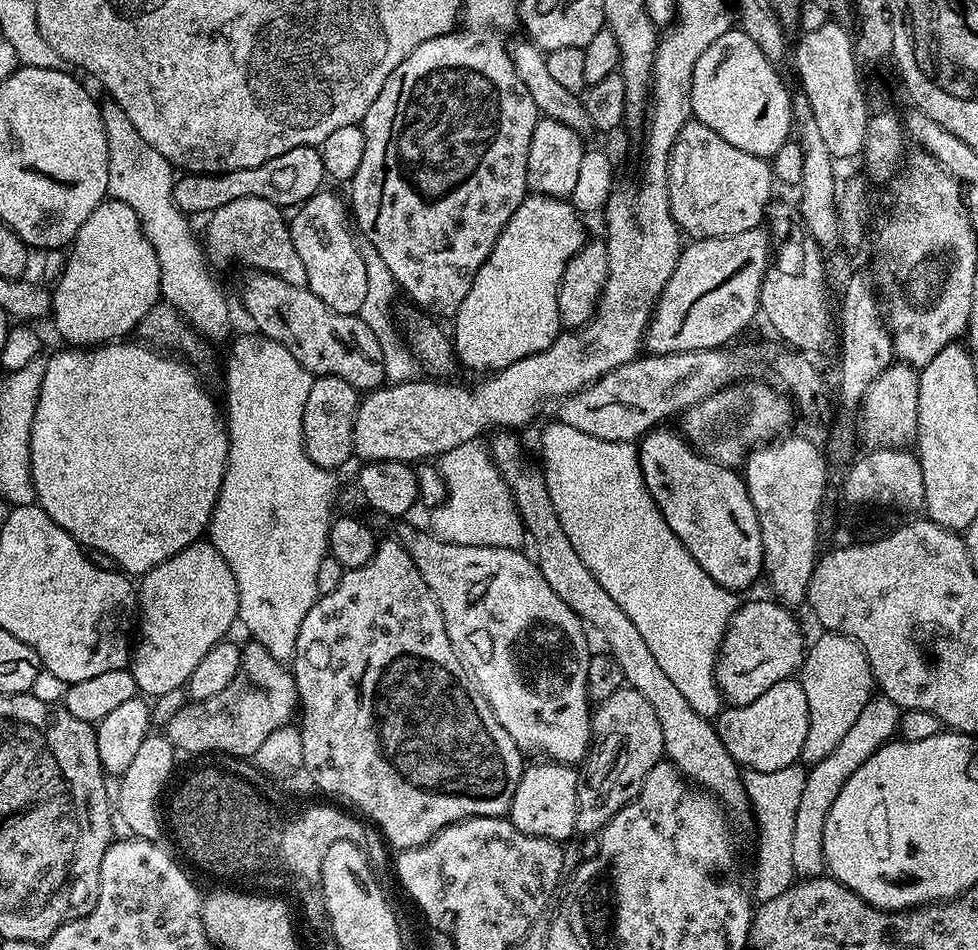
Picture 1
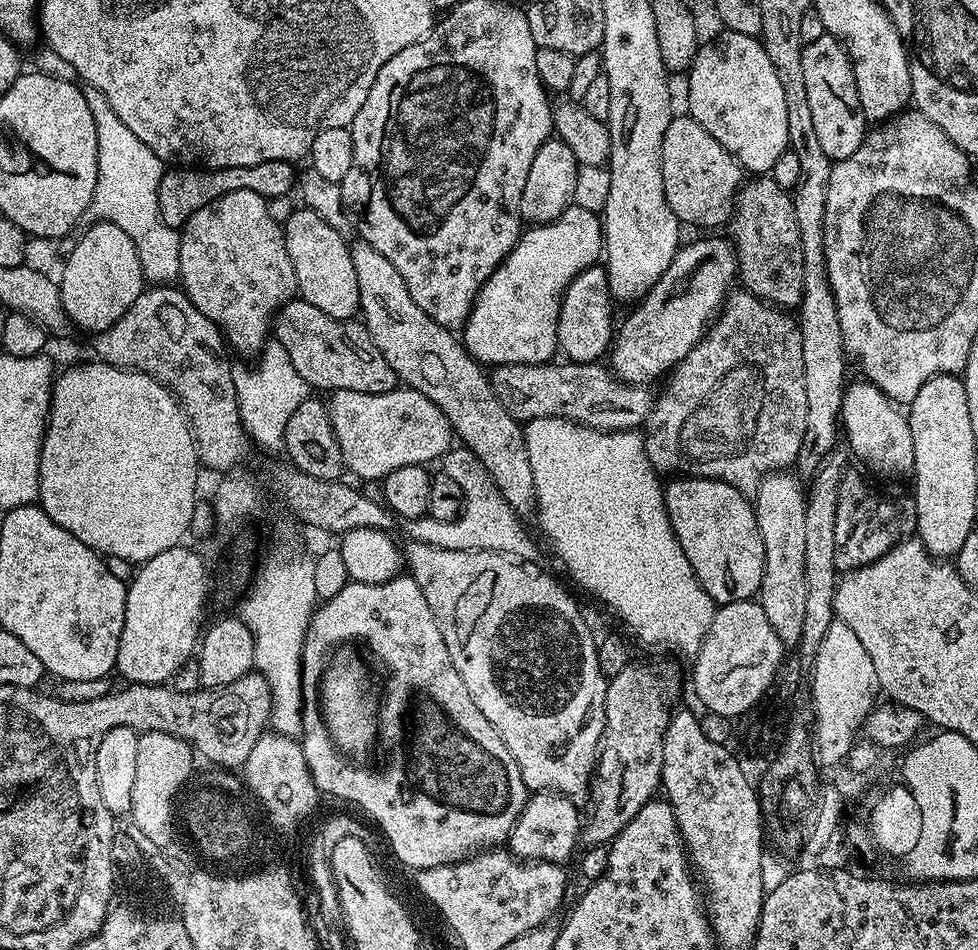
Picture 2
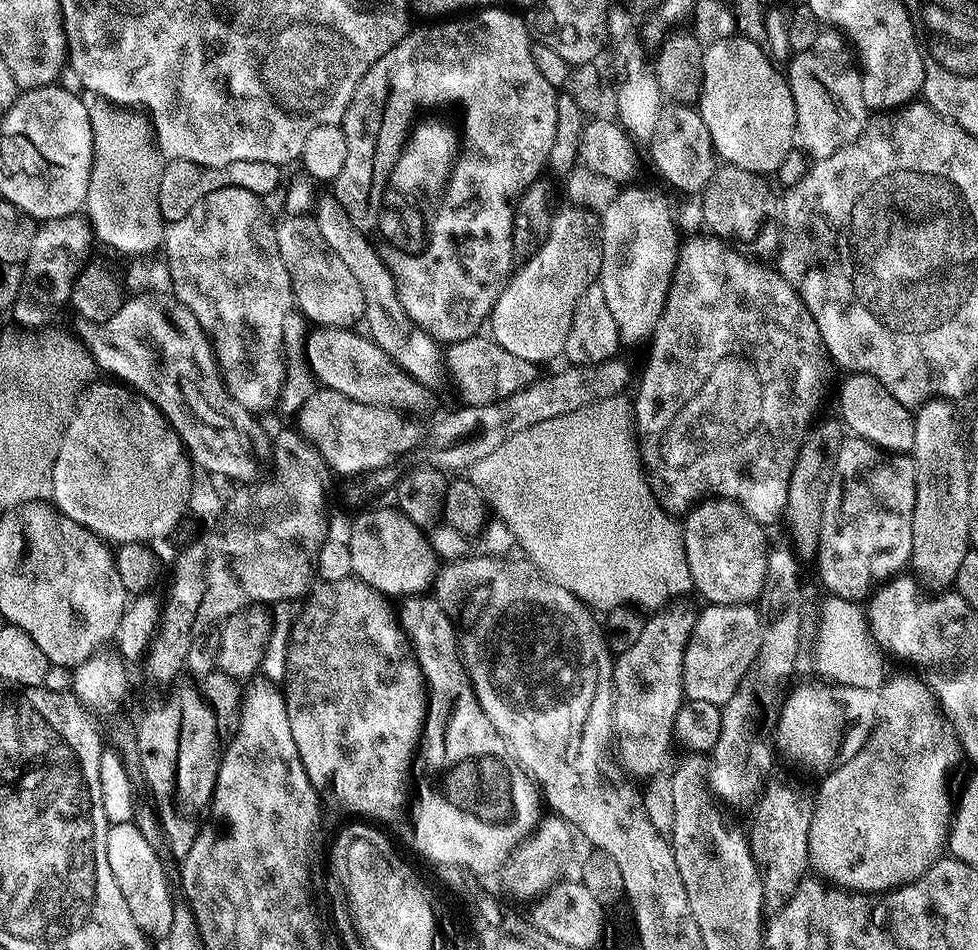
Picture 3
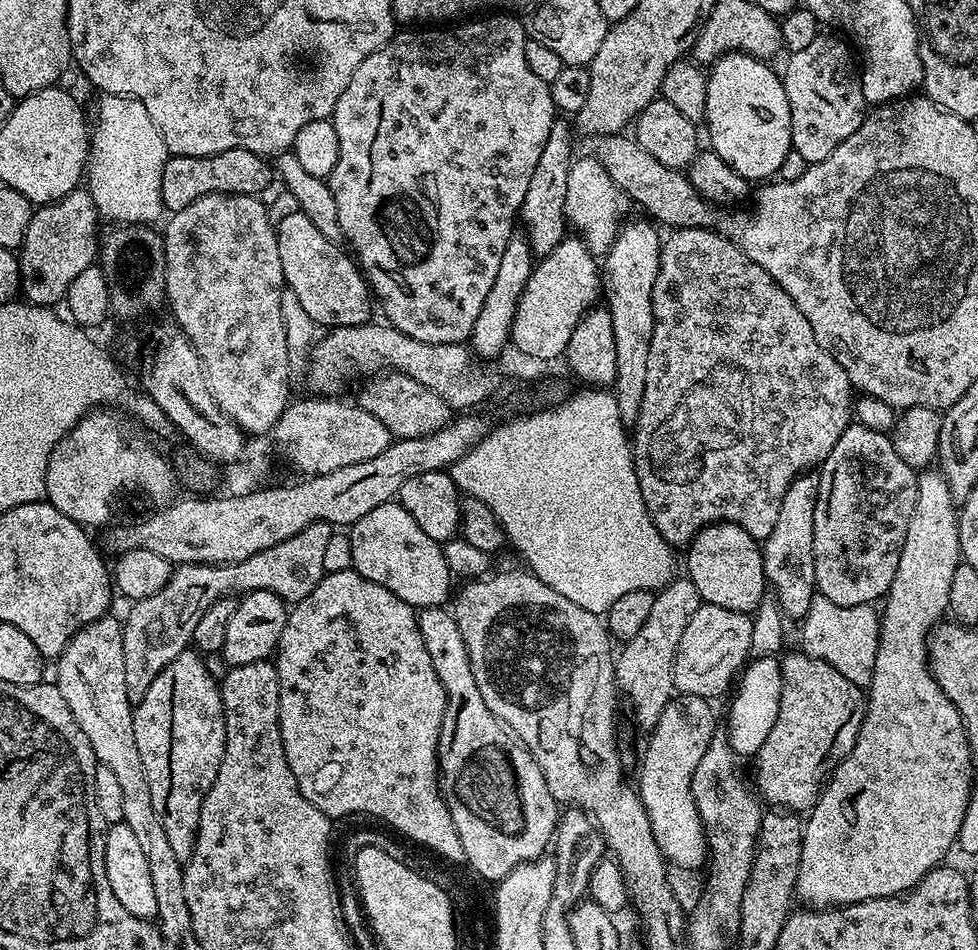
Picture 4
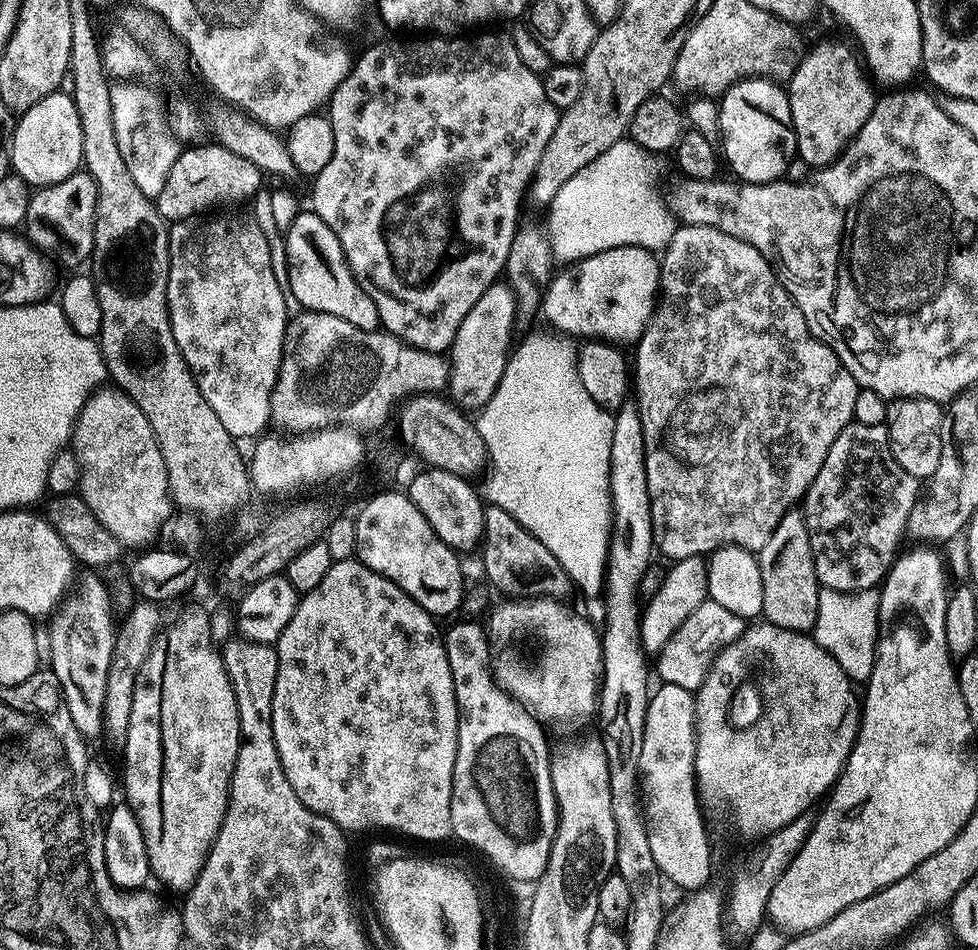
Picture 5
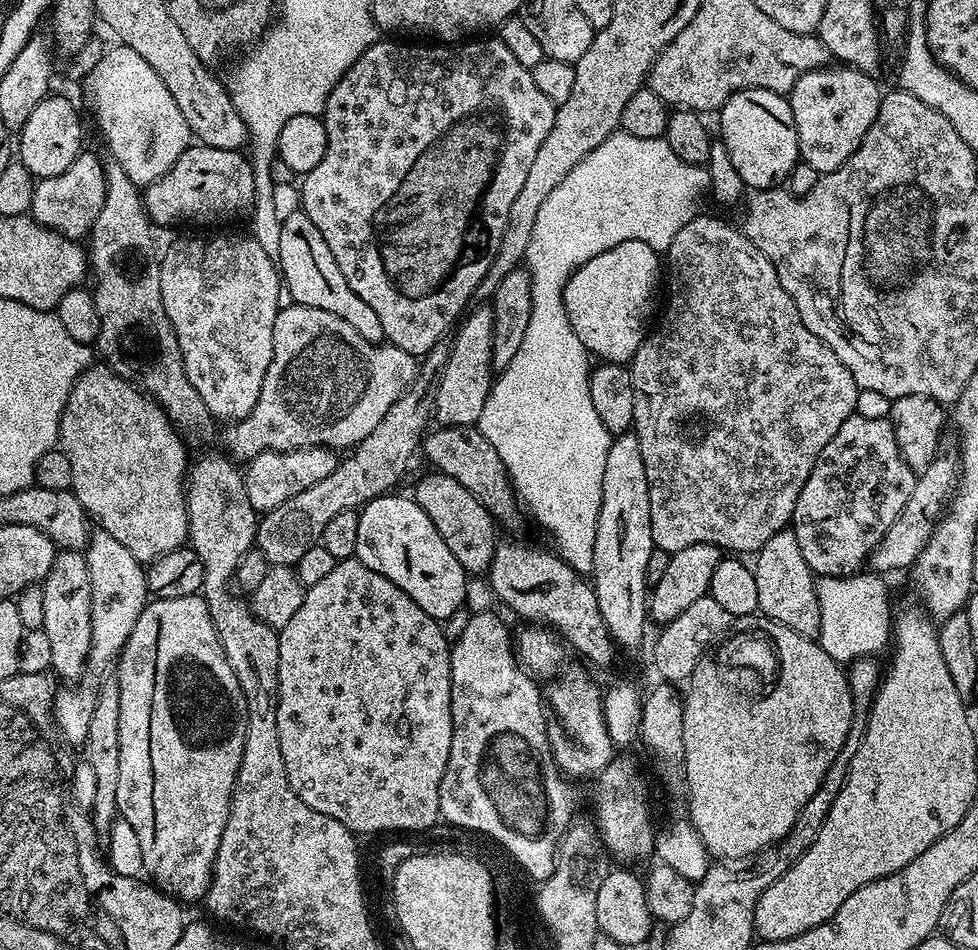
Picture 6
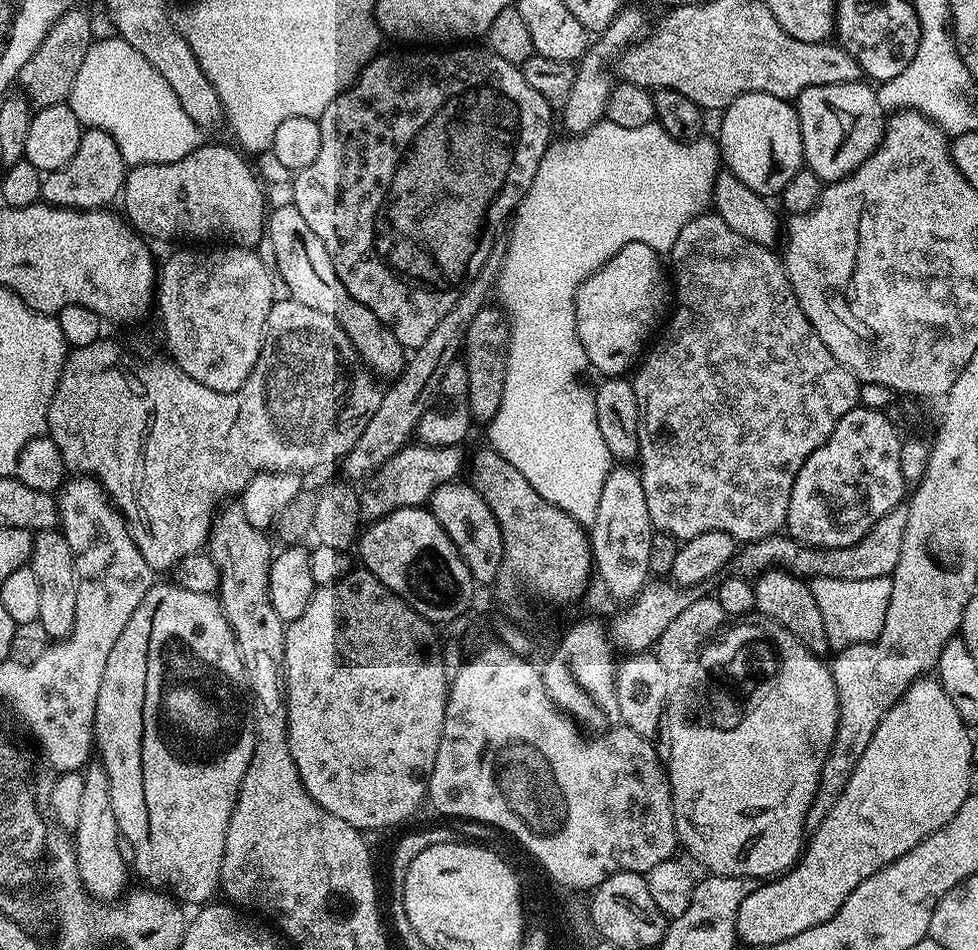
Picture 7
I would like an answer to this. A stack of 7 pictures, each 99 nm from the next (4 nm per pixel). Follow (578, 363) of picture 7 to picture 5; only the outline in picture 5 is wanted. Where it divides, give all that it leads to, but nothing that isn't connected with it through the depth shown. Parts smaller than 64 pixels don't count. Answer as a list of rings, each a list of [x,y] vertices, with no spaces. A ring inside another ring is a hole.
[[[635,140],[614,142],[610,150],[598,154],[590,166],[578,170],[547,209],[552,255],[560,262],[579,262],[599,252],[633,244],[649,250],[663,250],[676,233],[678,222],[664,205],[661,189],[656,189],[648,169],[649,153]],[[560,334],[552,336],[528,336],[524,341],[515,345],[514,351],[508,357],[508,365],[498,382],[498,390],[486,402],[483,408],[479,409],[474,423],[480,432],[480,437],[484,443],[487,463],[492,463],[492,473],[488,476],[488,481],[482,487],[482,496],[487,503],[502,506],[510,518],[514,518],[530,534],[546,546],[546,550],[558,562],[558,566],[564,575],[573,585],[580,587],[580,592],[584,596],[599,597],[606,588],[606,569],[608,567],[608,548],[612,538],[612,495],[610,494],[610,438],[614,434],[613,413],[607,408],[601,408],[590,394],[586,394],[586,386],[582,386],[582,378],[578,378],[576,369],[576,349],[577,345],[571,339]]]

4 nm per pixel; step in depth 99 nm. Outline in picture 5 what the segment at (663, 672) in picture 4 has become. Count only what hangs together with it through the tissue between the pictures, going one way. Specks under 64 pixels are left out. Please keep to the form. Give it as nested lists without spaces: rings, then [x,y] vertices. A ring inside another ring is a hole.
[[[704,556],[682,558],[667,567],[658,594],[654,594],[639,613],[640,646],[648,654],[659,654],[662,646],[670,642],[674,630],[678,630],[678,626],[682,626],[682,622],[686,622],[686,618],[690,618],[690,614],[694,614],[694,610],[708,599],[708,566]]]

